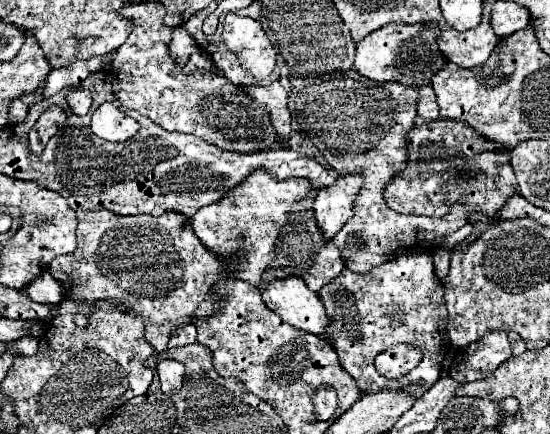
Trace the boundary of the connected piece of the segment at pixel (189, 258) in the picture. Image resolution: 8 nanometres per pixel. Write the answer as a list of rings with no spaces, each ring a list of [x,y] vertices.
[[[94,210],[76,212],[77,216],[77,248],[73,254],[57,256],[49,264],[49,272],[53,278],[63,282],[67,298],[75,298],[81,302],[97,302],[97,300],[113,300],[121,306],[143,312],[147,318],[145,336],[155,352],[165,352],[167,342],[173,334],[173,330],[179,330],[185,324],[193,324],[193,314],[205,298],[213,296],[217,304],[221,304],[221,298],[213,292],[219,280],[225,278],[225,270],[231,266],[233,272],[243,270],[247,262],[247,254],[239,250],[231,256],[231,262],[221,258],[219,254],[213,254],[207,246],[201,244],[201,240],[195,236],[191,222],[187,216],[181,216],[177,212],[165,212],[163,216],[115,216],[109,210]]]

